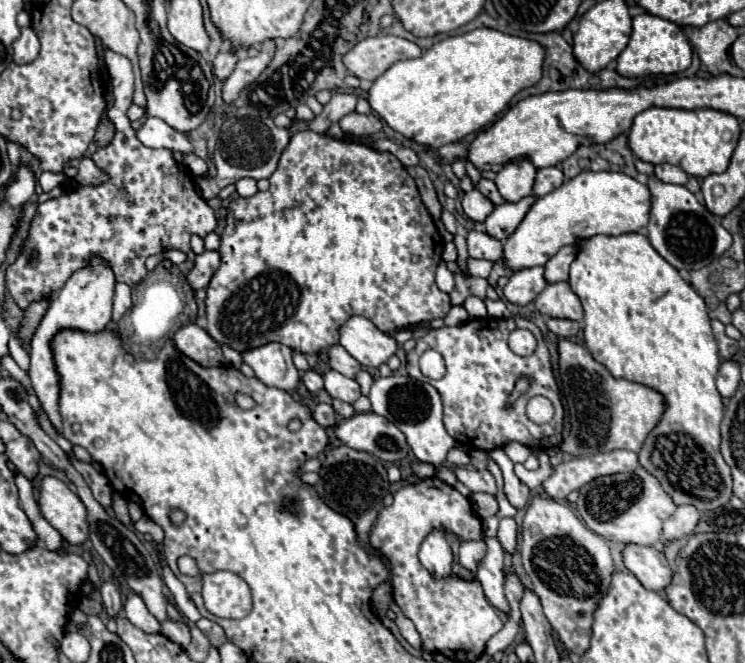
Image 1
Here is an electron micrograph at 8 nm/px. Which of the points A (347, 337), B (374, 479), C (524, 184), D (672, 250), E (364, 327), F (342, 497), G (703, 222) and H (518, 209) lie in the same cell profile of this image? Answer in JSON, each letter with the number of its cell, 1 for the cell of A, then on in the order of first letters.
{"A":1,"B":2,"C":3,"D":4,"E":1,"F":2,"G":4,"H":5}

